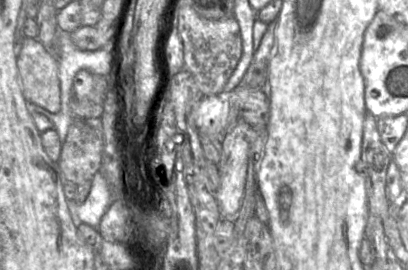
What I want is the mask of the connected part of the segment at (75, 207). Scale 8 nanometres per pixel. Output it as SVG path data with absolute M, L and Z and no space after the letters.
M100 171L95 173L86 200L82 204L77 204L73 199L67 202L75 224L78 226L85 223L98 229L103 215L112 202L112 196L104 176Z

